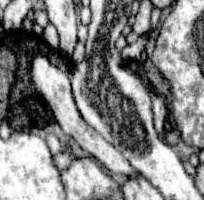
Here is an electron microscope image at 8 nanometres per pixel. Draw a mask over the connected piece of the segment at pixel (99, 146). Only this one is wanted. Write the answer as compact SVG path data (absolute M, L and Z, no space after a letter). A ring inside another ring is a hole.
M37 54L31 62L31 80L37 88L37 92L43 96L43 100L49 104L49 108L53 110L53 116L57 120L57 124L63 128L63 132L67 136L71 136L89 156L97 158L101 164L105 164L111 172L117 172L117 174L123 174L123 176L135 176L137 170L129 164L129 160L125 160L123 154L119 154L119 150L115 146L111 146L109 142L105 142L105 138L101 138L101 134L97 134L97 130L93 130L79 114L77 106L75 106L75 100L73 100L73 94L71 94L71 84L69 84L69 76L59 70L55 64L49 62L47 56L41 56Z

